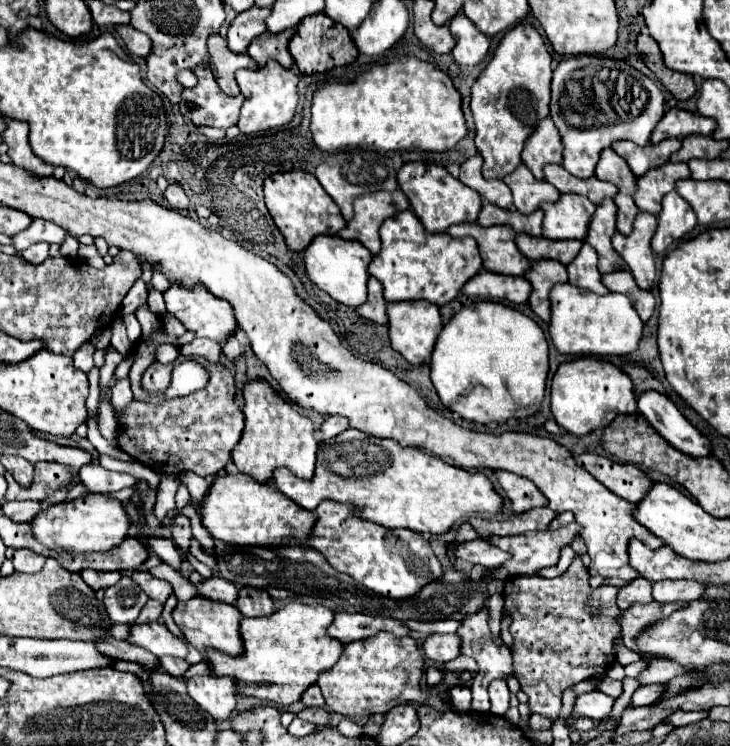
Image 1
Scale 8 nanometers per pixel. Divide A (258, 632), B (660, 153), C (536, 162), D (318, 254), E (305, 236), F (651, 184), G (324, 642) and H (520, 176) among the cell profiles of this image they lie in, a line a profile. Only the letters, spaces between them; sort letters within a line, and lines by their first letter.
A G
B
C
D
E
F
H

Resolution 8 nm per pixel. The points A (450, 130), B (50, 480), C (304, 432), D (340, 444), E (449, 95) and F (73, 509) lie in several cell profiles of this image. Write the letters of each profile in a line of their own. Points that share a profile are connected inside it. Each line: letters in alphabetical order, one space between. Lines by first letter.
A E
B
C
D
F

